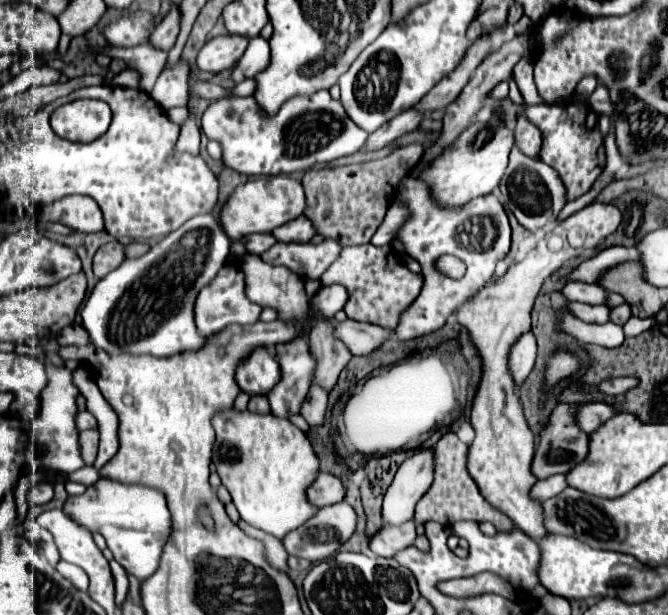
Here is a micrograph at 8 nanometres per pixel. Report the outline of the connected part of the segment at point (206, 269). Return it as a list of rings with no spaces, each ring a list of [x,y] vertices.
[[[210,214],[190,218],[178,230],[170,232],[158,244],[154,244],[144,256],[126,258],[116,270],[106,274],[94,286],[86,306],[82,308],[82,320],[84,328],[90,334],[90,340],[110,354],[132,352],[150,356],[172,356],[184,350],[198,350],[204,344],[204,340],[194,324],[194,300],[202,290],[202,284],[208,284],[218,274],[218,268],[222,268],[228,254],[230,240],[224,234],[222,226]]]

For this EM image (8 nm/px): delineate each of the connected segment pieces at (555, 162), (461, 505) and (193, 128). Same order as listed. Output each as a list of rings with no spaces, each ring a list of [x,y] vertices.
[[[576,104],[526,106],[522,114],[532,124],[536,124],[536,128],[542,132],[542,148],[537,159],[546,162],[560,174],[560,178],[568,190],[568,200],[576,200],[578,196],[586,194],[606,166],[604,138],[598,128],[596,114],[588,106],[584,108],[584,106],[576,106]]]
[[[448,432],[438,440],[436,452],[434,452],[436,454],[434,482],[428,488],[428,492],[420,498],[420,502],[416,504],[414,522],[424,524],[428,520],[434,520],[438,524],[452,526],[458,520],[474,520],[474,522],[492,522],[496,530],[512,528],[512,522],[502,512],[496,512],[496,508],[488,500],[484,500],[476,482],[470,478],[466,470],[466,452],[468,452],[468,444],[460,442],[454,432]]]
[[[190,116],[190,120],[182,126],[178,144],[174,146],[176,152],[190,152],[190,154],[198,154],[198,146],[200,146],[200,130],[194,122],[194,116]]]

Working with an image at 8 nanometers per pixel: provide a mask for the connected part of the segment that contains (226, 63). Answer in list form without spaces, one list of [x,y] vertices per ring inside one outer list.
[[[224,34],[208,40],[198,54],[198,68],[204,72],[222,72],[232,68],[248,46],[246,36]]]

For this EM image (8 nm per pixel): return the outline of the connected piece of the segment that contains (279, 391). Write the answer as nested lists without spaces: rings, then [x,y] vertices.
[[[298,336],[298,340],[290,340],[290,344],[276,344],[276,356],[278,356],[282,380],[268,392],[268,400],[276,416],[288,418],[290,414],[300,412],[300,404],[306,400],[310,382],[314,378],[314,356],[310,356],[308,336]]]

